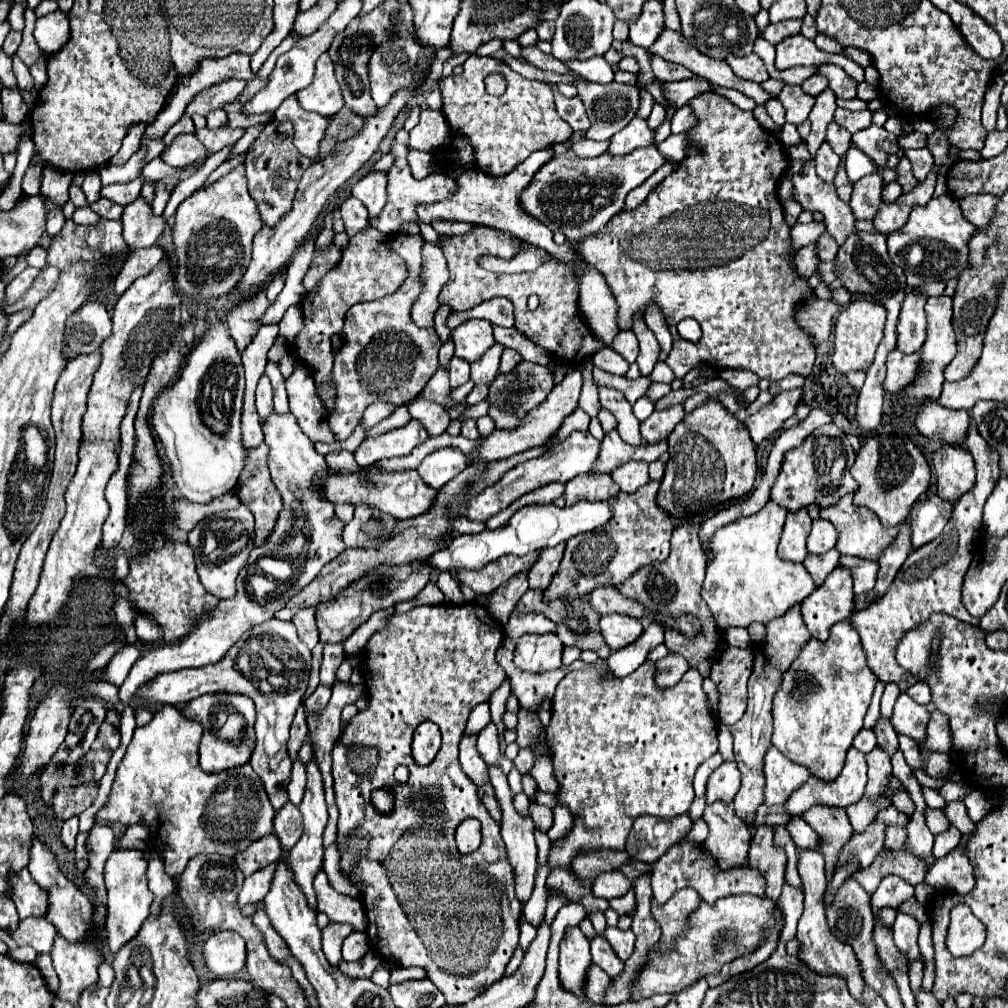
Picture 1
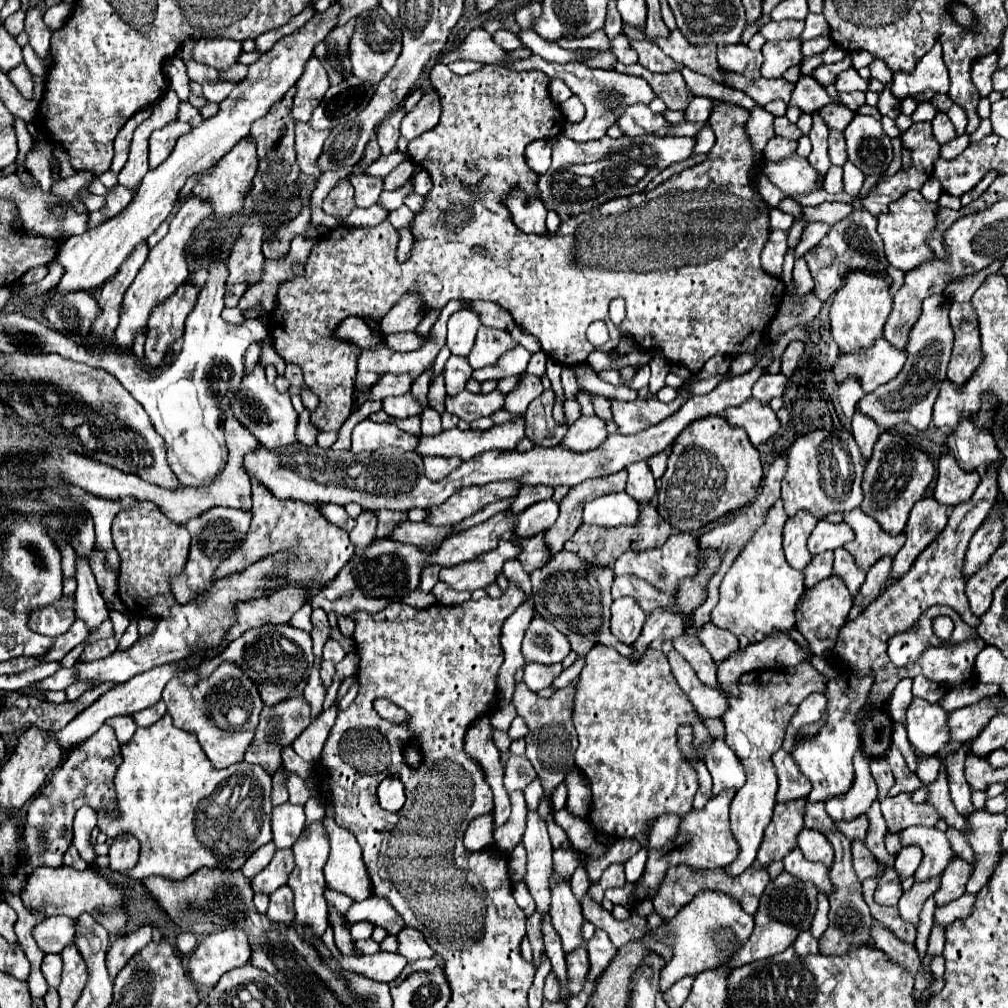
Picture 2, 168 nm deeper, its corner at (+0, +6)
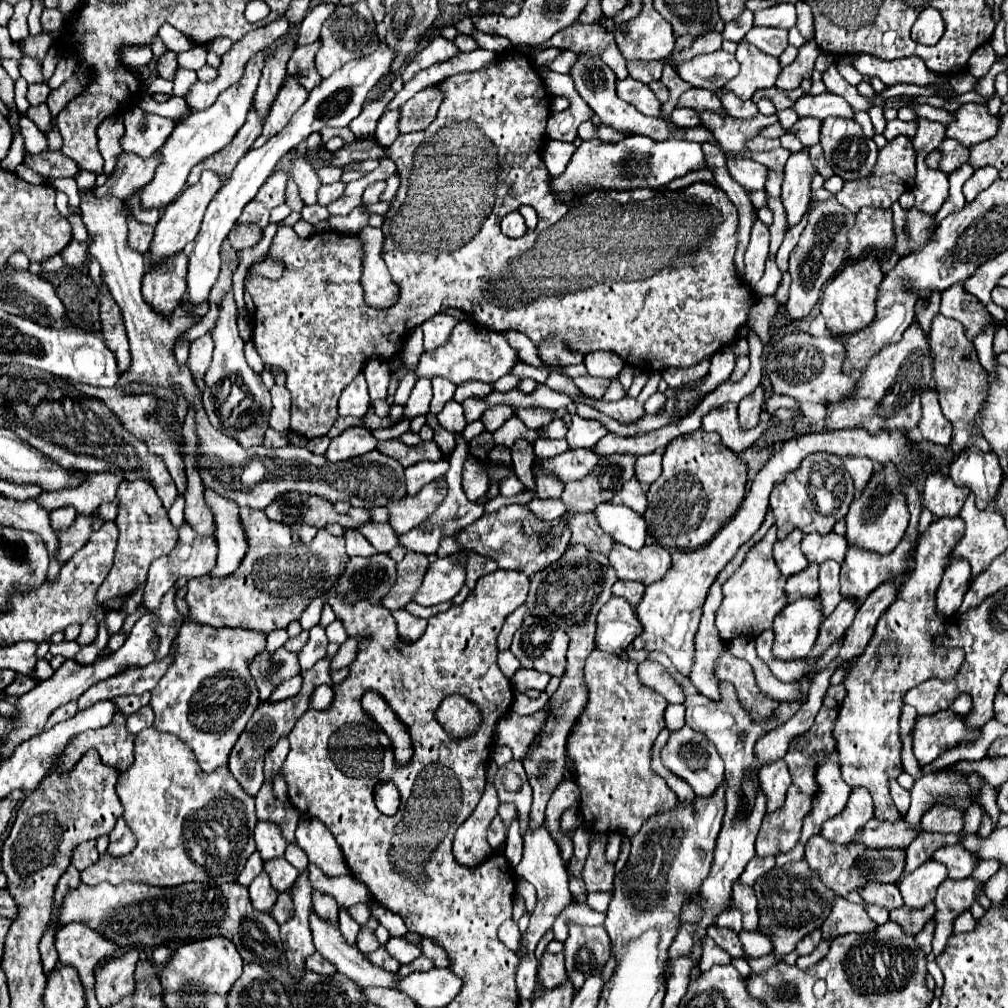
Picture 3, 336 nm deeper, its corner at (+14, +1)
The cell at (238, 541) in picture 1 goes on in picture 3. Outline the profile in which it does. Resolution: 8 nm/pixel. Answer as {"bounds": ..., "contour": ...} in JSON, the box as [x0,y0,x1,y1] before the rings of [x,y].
{"bounds":[142,522,218,610],"contour":[[[184,522],[180,528],[178,528],[178,534],[180,534],[180,540],[176,544],[176,548],[168,554],[168,556],[162,556],[158,560],[152,562],[150,570],[148,570],[148,580],[146,580],[146,586],[144,586],[144,598],[142,598],[142,604],[148,608],[148,610],[158,610],[160,606],[160,600],[162,596],[172,588],[172,584],[184,576],[184,578],[198,578],[198,576],[204,576],[204,574],[210,574],[216,566],[216,556],[218,556],[218,542],[216,542],[216,536],[210,534],[210,536],[200,536],[192,530],[192,526],[188,522]]]}

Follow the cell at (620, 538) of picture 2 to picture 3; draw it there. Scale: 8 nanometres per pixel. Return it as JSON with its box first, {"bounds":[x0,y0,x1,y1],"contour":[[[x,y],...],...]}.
{"bounds":[568,512,614,554],"contour":[[[592,512],[576,514],[568,520],[568,526],[572,534],[570,544],[584,544],[588,550],[598,550],[600,554],[608,554],[614,546],[614,540],[608,534],[604,534],[604,530],[594,520]]]}

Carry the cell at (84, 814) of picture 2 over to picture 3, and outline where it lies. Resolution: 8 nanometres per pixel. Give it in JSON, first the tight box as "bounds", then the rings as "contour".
{"bounds":[72,840,98,872],"contour":[[[86,840],[82,844],[78,844],[78,848],[72,850],[72,866],[82,872],[88,866],[98,862],[98,852],[96,852],[96,842],[94,840]]]}

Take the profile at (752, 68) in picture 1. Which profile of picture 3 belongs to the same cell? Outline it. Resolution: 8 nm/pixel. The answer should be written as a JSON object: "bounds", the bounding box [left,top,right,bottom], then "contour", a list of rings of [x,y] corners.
{"bounds":[680,50,740,90],"contour":[[[716,50],[712,54],[698,54],[692,60],[680,64],[680,78],[696,88],[718,90],[728,80],[732,80],[740,70],[740,64],[734,54],[726,50]]]}

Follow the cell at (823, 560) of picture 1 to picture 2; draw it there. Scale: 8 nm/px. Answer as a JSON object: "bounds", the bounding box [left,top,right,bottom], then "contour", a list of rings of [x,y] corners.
{"bounds":[804,553,832,589],"contour":[[[820,553],[804,569],[804,585],[810,589],[818,581],[828,579],[830,575],[832,575],[832,553]]]}

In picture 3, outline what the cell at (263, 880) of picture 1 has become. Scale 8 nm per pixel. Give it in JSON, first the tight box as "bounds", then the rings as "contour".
{"bounds":[264,858,300,892],"contour":[[[272,858],[272,860],[266,860],[264,862],[264,872],[268,874],[270,882],[272,882],[272,888],[276,892],[284,892],[292,886],[292,882],[298,878],[300,872],[296,872],[296,868],[286,862],[286,858]]]}

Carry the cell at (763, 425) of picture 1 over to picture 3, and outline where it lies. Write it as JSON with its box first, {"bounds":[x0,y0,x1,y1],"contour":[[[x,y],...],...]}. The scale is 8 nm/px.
{"bounds":[702,402,766,452],"contour":[[[728,402],[720,408],[710,410],[704,418],[702,418],[702,428],[706,432],[716,432],[720,434],[722,442],[732,450],[732,452],[742,452],[750,446],[756,444],[756,440],[762,436],[762,432],[766,430],[766,424],[758,424],[752,430],[742,430],[738,426],[738,418],[736,418],[736,404]]]}

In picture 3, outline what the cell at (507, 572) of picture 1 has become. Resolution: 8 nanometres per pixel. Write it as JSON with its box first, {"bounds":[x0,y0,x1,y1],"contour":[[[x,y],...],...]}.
{"bounds":[414,552,468,606],"contour":[[[458,552],[458,560],[440,558],[428,566],[420,590],[414,594],[414,602],[422,606],[434,606],[452,600],[466,584],[466,562],[468,554]]]}

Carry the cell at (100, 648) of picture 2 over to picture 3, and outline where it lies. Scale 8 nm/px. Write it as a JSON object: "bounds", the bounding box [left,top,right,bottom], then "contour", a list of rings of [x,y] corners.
{"bounds":[50,642,80,658],"contour":[[[62,642],[62,644],[50,644],[50,652],[56,656],[56,654],[62,654],[64,658],[74,658],[78,654],[80,646],[76,642]]]}

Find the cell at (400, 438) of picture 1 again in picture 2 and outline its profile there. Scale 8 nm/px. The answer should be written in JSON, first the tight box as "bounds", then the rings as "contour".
{"bounds":[352,419,418,453],"contour":[[[364,419],[352,431],[352,453],[360,451],[376,451],[380,447],[400,447],[404,451],[412,451],[416,447],[418,437],[398,429],[394,423],[374,423]]]}

